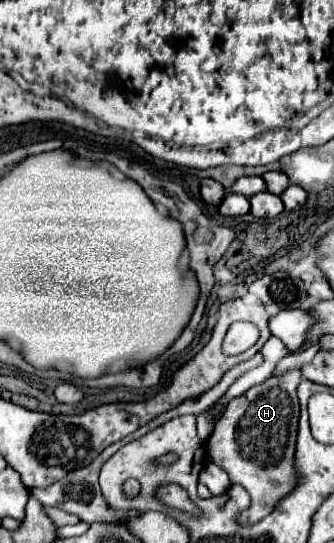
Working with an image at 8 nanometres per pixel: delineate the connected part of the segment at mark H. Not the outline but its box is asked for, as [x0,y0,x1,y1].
[208,369,300,525]

